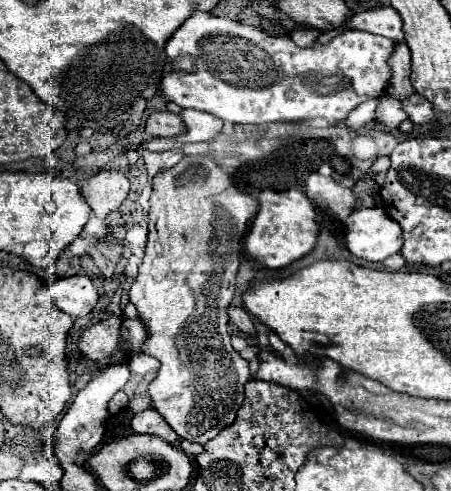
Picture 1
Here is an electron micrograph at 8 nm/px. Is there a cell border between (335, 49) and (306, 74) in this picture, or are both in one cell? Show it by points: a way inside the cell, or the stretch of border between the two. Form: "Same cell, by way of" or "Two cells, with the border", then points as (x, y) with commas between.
Same cell, by way of (323, 69)

